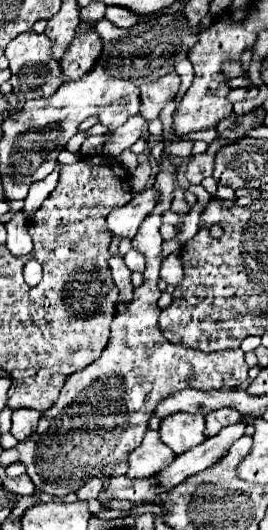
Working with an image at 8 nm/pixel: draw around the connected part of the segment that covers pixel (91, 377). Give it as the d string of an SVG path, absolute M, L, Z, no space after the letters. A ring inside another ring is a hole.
M162 154L162 166L156 178L156 194L158 202L156 208L148 214L148 218L140 224L136 238L132 240L132 248L142 252L146 256L146 270L142 272L144 284L140 288L134 288L134 300L128 306L120 306L112 320L112 334L110 342L104 348L102 356L92 362L92 366L86 366L80 372L74 372L68 376L60 398L56 404L42 414L42 420L38 428L32 432L32 438L18 442L18 462L26 466L26 474L32 478L34 486L46 494L52 496L66 496L70 492L76 492L78 488L84 486L86 480L100 476L102 470L110 464L118 464L124 460L136 446L140 446L144 432L148 430L148 420L152 416L152 410L156 404L166 398L168 394L174 394L176 390L184 388L198 388L198 390L232 390L242 386L248 380L248 364L244 362L244 352L242 350L226 350L226 352L212 352L204 354L192 348L176 346L160 334L158 328L158 280L160 280L160 264L164 260L162 256L162 238L160 238L160 226L162 226L162 214L170 210L172 198L174 198L174 188L176 188L176 172L178 166L172 164L170 154Z

